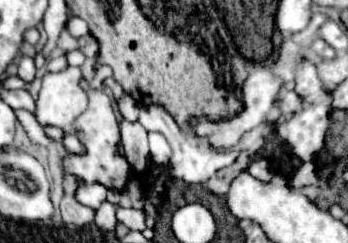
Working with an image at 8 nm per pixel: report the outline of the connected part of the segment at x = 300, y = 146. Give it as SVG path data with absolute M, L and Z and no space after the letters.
M330 100L304 106L290 120L280 124L278 136L302 160L310 162L324 146L324 134L330 126Z

